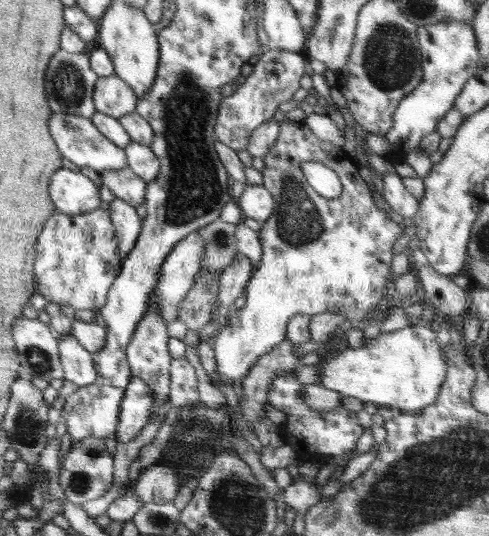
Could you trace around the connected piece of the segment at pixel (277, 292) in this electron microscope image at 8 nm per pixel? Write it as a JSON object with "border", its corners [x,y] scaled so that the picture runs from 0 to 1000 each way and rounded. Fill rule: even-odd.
{"border":[[[583,222],[581,226],[571,228],[571,243],[573,248],[569,250],[564,263],[552,271],[552,282],[548,282],[548,285],[538,293],[542,308],[540,317],[534,321],[538,326],[538,347],[560,369],[560,396],[552,407],[544,409],[544,414],[534,416],[536,427],[530,431],[532,455],[536,457],[534,487],[528,491],[528,498],[521,500],[519,513],[515,513],[515,519],[507,524],[507,534],[501,541],[503,565],[497,575],[474,578],[466,606],[454,614],[434,640],[438,660],[442,662],[442,692],[446,692],[446,700],[450,700],[450,703],[470,718],[470,722],[474,722],[476,711],[501,703],[528,668],[536,662],[544,662],[544,659],[552,659],[560,647],[587,631],[587,606],[595,597],[595,591],[601,591],[601,588],[634,586],[640,590],[646,586],[679,582],[685,586],[699,586],[706,591],[706,597],[714,595],[722,603],[748,595],[748,591],[755,590],[753,584],[761,584],[761,580],[767,580],[765,586],[769,591],[773,565],[777,565],[789,550],[789,537],[791,534],[793,537],[798,535],[798,522],[804,519],[804,515],[798,515],[798,493],[802,493],[806,481],[804,461],[814,444],[818,444],[826,435],[826,424],[818,410],[812,407],[806,410],[796,409],[798,401],[785,397],[777,388],[771,388],[761,369],[763,358],[753,351],[753,343],[748,343],[744,334],[736,328],[736,323],[732,321],[734,306],[728,302],[718,284],[708,284],[699,274],[687,274],[673,263],[650,259],[642,248],[630,241],[630,235],[622,226],[597,228]],[[622,302],[661,304],[671,323],[691,326],[701,349],[697,364],[683,371],[667,371],[665,368],[650,364],[650,360],[640,354],[640,349],[630,345],[628,334],[622,330],[622,321],[616,317],[616,308]]]}

